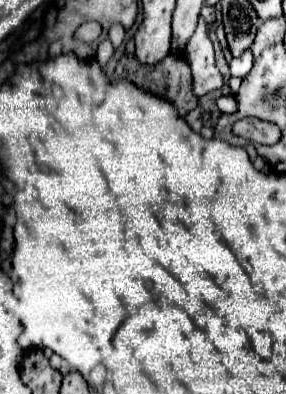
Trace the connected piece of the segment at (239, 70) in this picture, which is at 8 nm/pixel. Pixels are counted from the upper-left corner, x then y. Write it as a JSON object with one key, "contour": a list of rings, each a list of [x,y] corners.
{"contour":[[[249,50],[243,52],[241,56],[237,56],[237,58],[233,58],[233,60],[229,62],[231,76],[239,76],[239,78],[245,78],[245,76],[249,74],[251,66],[253,66],[253,54],[251,54]]]}

